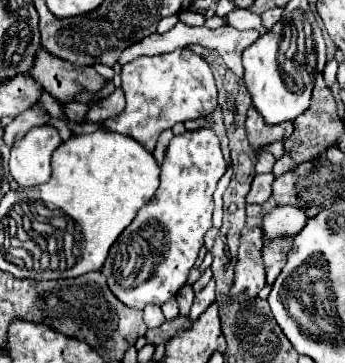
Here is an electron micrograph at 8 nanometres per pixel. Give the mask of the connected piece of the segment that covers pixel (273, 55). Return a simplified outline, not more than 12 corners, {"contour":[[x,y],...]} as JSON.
{"contour":[[281,18],[243,54],[243,82],[267,124],[295,120],[311,90],[287,90]]}

